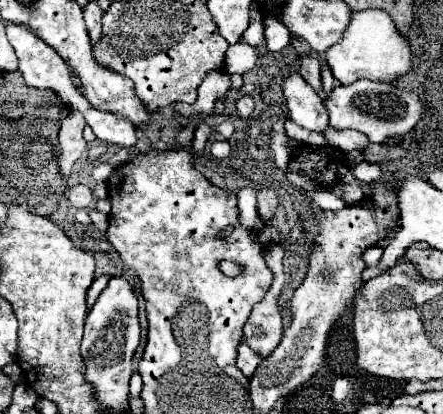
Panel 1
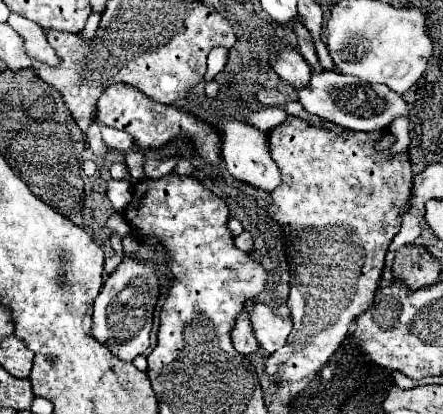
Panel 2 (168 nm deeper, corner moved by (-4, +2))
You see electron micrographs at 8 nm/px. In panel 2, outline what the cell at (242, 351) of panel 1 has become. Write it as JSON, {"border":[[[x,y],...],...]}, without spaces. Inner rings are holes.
{"border":[[[247,309],[237,317],[231,339],[233,339],[233,347],[243,357],[249,357],[249,355],[259,351],[259,343],[255,341],[253,333],[251,333],[251,321],[249,321],[249,315],[247,315]]]}

